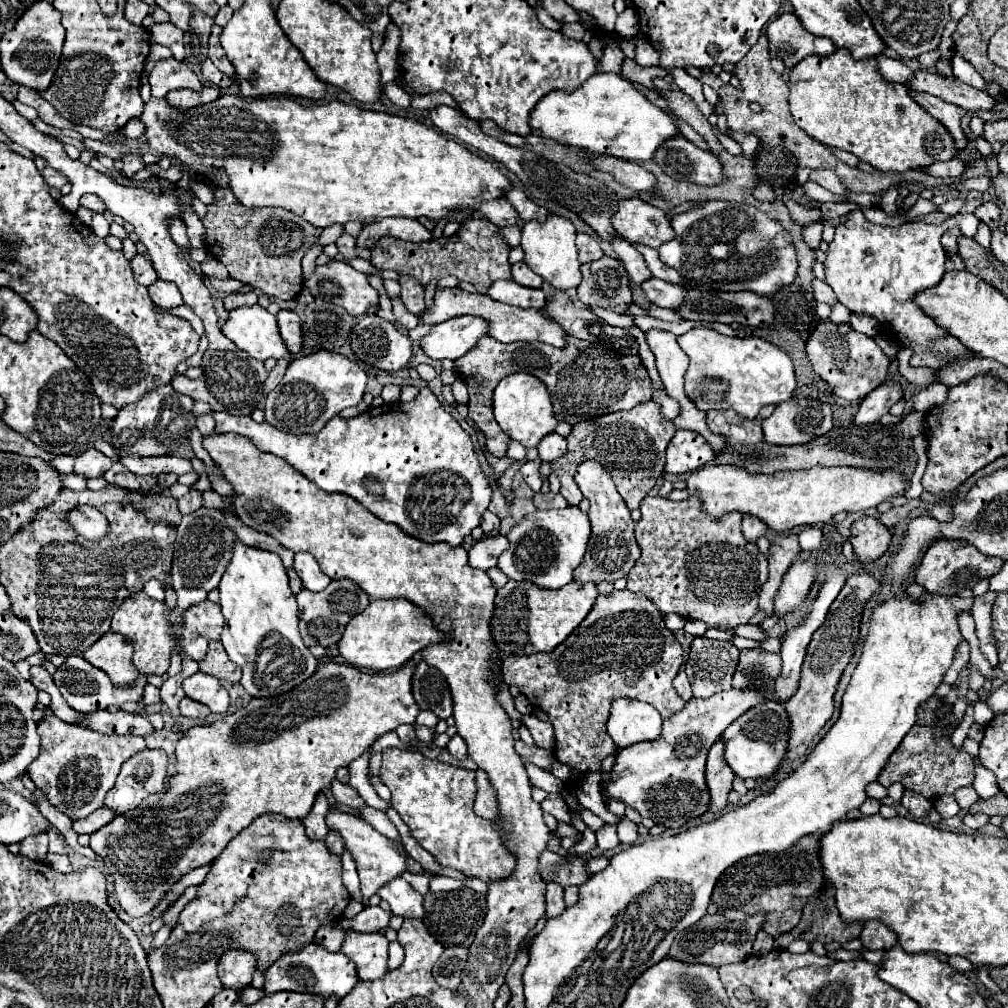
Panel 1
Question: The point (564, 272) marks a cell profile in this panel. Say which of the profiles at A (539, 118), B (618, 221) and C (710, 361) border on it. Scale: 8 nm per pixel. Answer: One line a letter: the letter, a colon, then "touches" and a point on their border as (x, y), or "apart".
A: apart
B: apart
C: apart

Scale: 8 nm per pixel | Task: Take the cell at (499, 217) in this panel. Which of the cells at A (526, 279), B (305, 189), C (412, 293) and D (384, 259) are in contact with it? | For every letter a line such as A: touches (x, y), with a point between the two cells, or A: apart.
A: apart
B: touches (486, 201)
C: apart
D: touches (489, 220)

